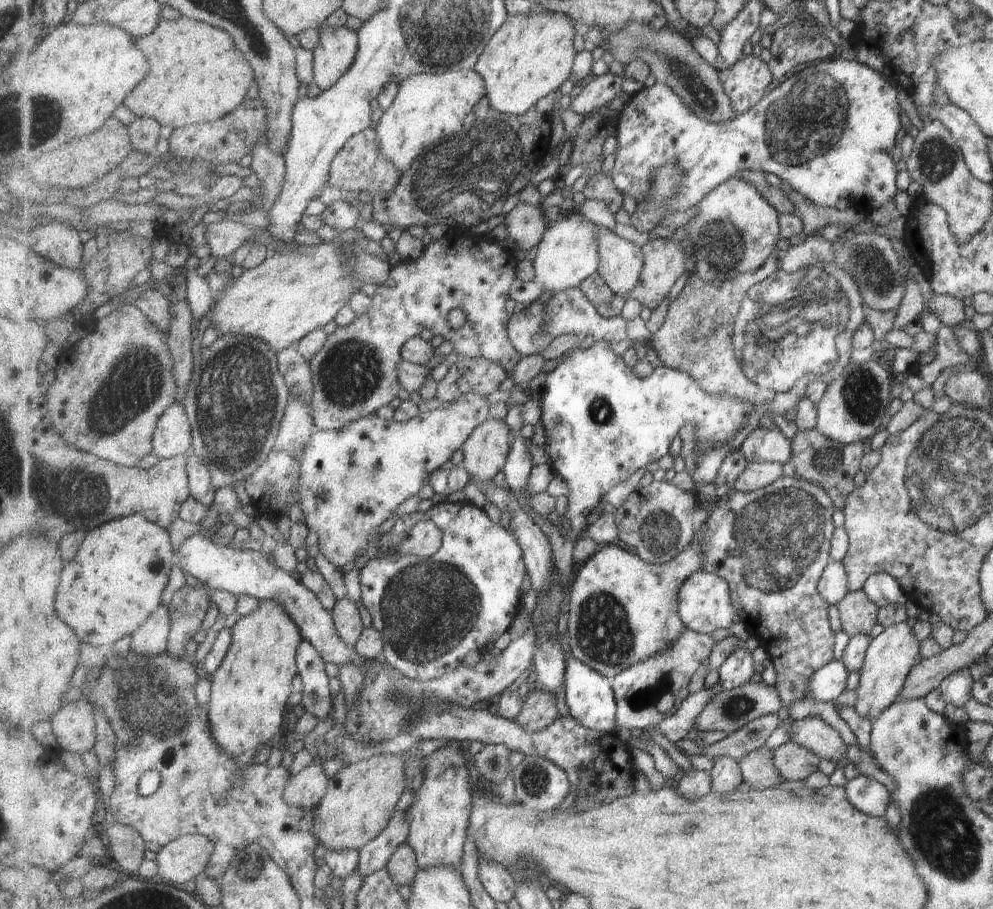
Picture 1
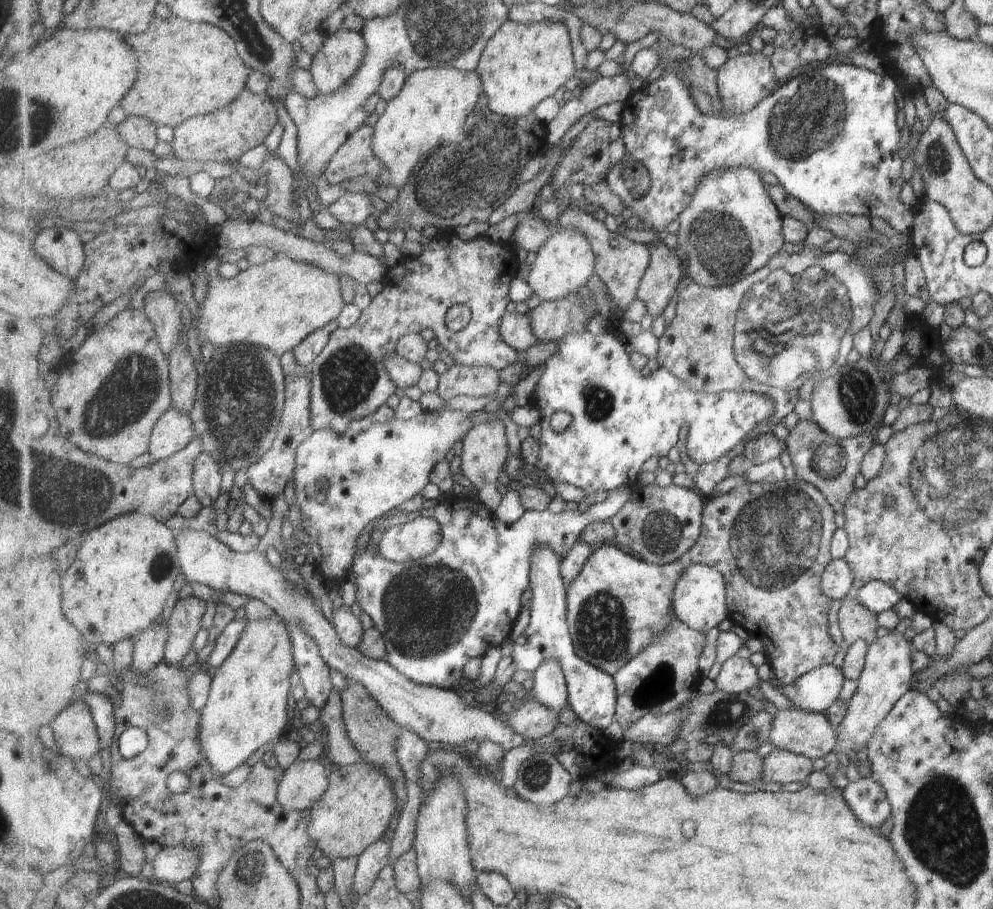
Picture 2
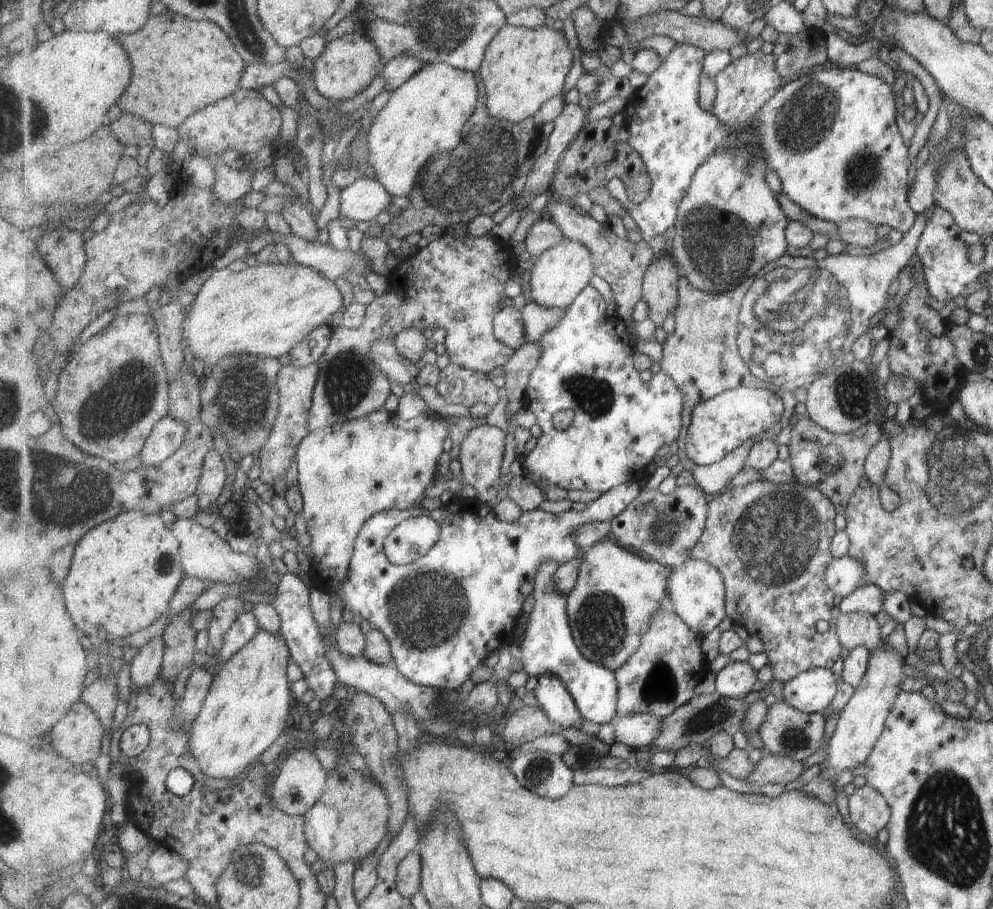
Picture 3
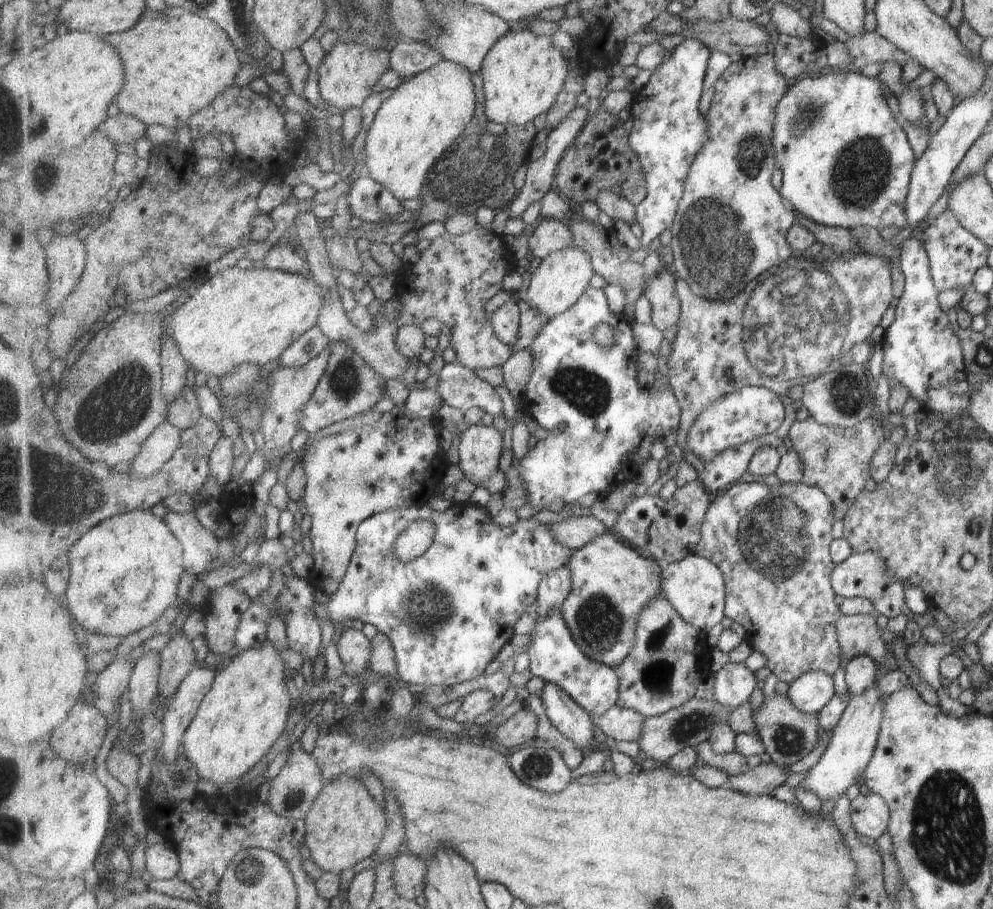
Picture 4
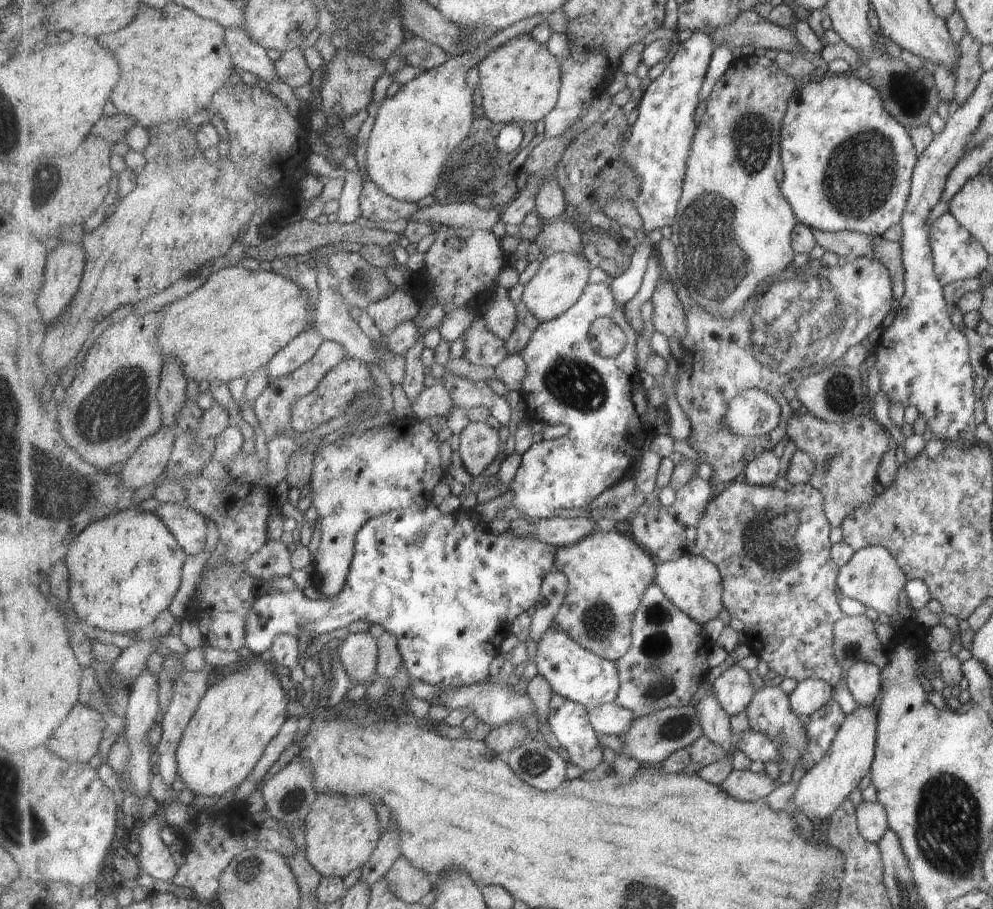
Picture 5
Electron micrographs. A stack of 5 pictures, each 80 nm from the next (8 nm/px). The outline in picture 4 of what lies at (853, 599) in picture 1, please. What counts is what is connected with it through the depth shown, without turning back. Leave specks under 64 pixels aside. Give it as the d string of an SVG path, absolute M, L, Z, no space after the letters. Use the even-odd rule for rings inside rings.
M844 615L834 628L845 663L851 658L867 656L876 666L887 672L898 670L897 662L888 645L880 638L876 622L871 616Z

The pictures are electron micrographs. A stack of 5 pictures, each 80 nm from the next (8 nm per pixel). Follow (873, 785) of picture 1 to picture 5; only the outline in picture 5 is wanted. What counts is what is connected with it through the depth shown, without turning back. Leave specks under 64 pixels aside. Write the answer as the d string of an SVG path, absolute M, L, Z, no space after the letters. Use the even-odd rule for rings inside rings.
M864 801L854 808L854 821L857 823L858 833L867 842L875 843L888 830L886 812L878 801Z

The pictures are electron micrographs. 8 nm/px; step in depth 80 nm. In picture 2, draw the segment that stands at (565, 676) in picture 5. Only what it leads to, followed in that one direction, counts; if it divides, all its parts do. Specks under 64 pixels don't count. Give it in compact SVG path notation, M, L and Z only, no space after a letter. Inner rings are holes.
M538 546L534 550L533 564L530 566L530 586L533 597L531 617L527 628L512 645L511 658L515 671L527 670L532 674L543 661L553 659L563 667L568 684L570 708L579 720L602 731L616 721L618 709L618 692L614 675L588 663L579 656L570 633L568 622L568 592L565 592L562 562L555 551L548 546Z

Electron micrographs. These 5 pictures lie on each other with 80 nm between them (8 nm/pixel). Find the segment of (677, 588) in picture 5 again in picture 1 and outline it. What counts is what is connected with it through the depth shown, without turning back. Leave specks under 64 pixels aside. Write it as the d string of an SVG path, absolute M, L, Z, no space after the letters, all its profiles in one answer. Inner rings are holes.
M701 569L686 580L686 584L682 586L679 593L678 609L682 621L686 622L688 628L695 632L710 635L715 630L728 628L735 637L748 636L747 627L732 601L730 584L726 579L715 573L707 572L705 569Z

